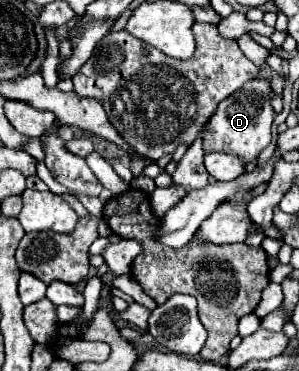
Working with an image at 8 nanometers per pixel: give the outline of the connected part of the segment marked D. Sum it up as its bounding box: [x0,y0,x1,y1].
[203,79,275,163]

